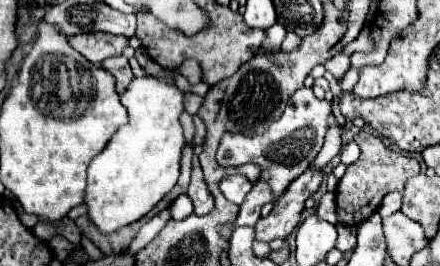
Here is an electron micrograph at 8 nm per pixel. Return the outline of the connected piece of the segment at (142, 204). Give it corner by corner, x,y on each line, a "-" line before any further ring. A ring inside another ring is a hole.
156,76
132,78
120,94
130,122
122,126
106,148
88,166
86,204
92,222
106,234
146,216
176,184
180,174
180,156
186,146
180,116
184,96
174,82

